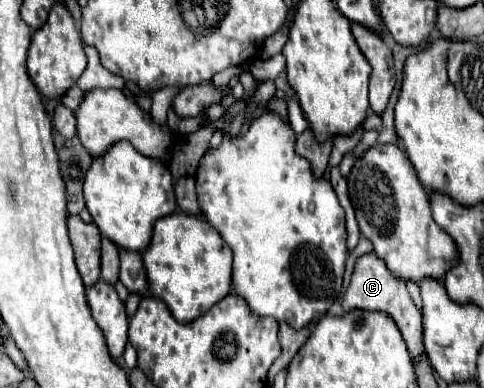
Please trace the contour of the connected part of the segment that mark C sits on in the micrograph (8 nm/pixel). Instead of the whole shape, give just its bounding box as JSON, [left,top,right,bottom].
[342,254,426,362]

